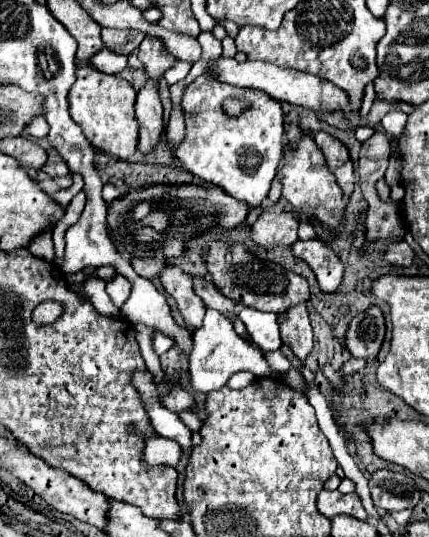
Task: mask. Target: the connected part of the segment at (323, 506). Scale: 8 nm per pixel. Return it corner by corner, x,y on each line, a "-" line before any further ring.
322,490
316,498
316,506
326,518
334,518
336,514
348,514
352,518
366,520
366,510
358,494
340,494
338,490
334,492

